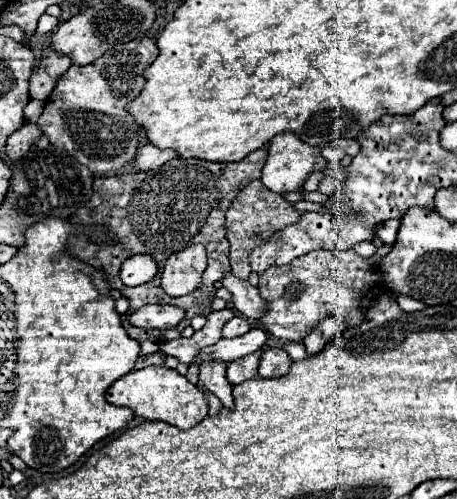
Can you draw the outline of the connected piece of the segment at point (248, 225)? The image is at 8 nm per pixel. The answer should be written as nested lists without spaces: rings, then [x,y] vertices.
[[[254,180],[246,188],[242,188],[238,198],[232,202],[230,210],[226,212],[226,238],[230,242],[232,274],[236,274],[238,278],[248,278],[250,274],[248,254],[258,244],[258,240],[270,238],[270,234],[274,234],[282,226],[296,222],[298,218],[300,218],[300,212],[296,212],[294,206],[288,200],[284,200],[280,194],[262,186],[260,180]]]

